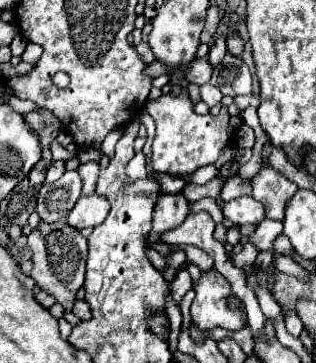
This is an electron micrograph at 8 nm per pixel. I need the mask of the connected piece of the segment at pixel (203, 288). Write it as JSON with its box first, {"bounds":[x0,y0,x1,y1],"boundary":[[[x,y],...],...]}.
{"bounds":[191,272,245,330],"boundary":[[[217,272],[201,274],[195,284],[195,300],[191,304],[191,320],[201,330],[211,330],[215,326],[227,330],[239,330],[245,324],[245,314],[227,308],[227,298],[231,292],[229,282]]]}

